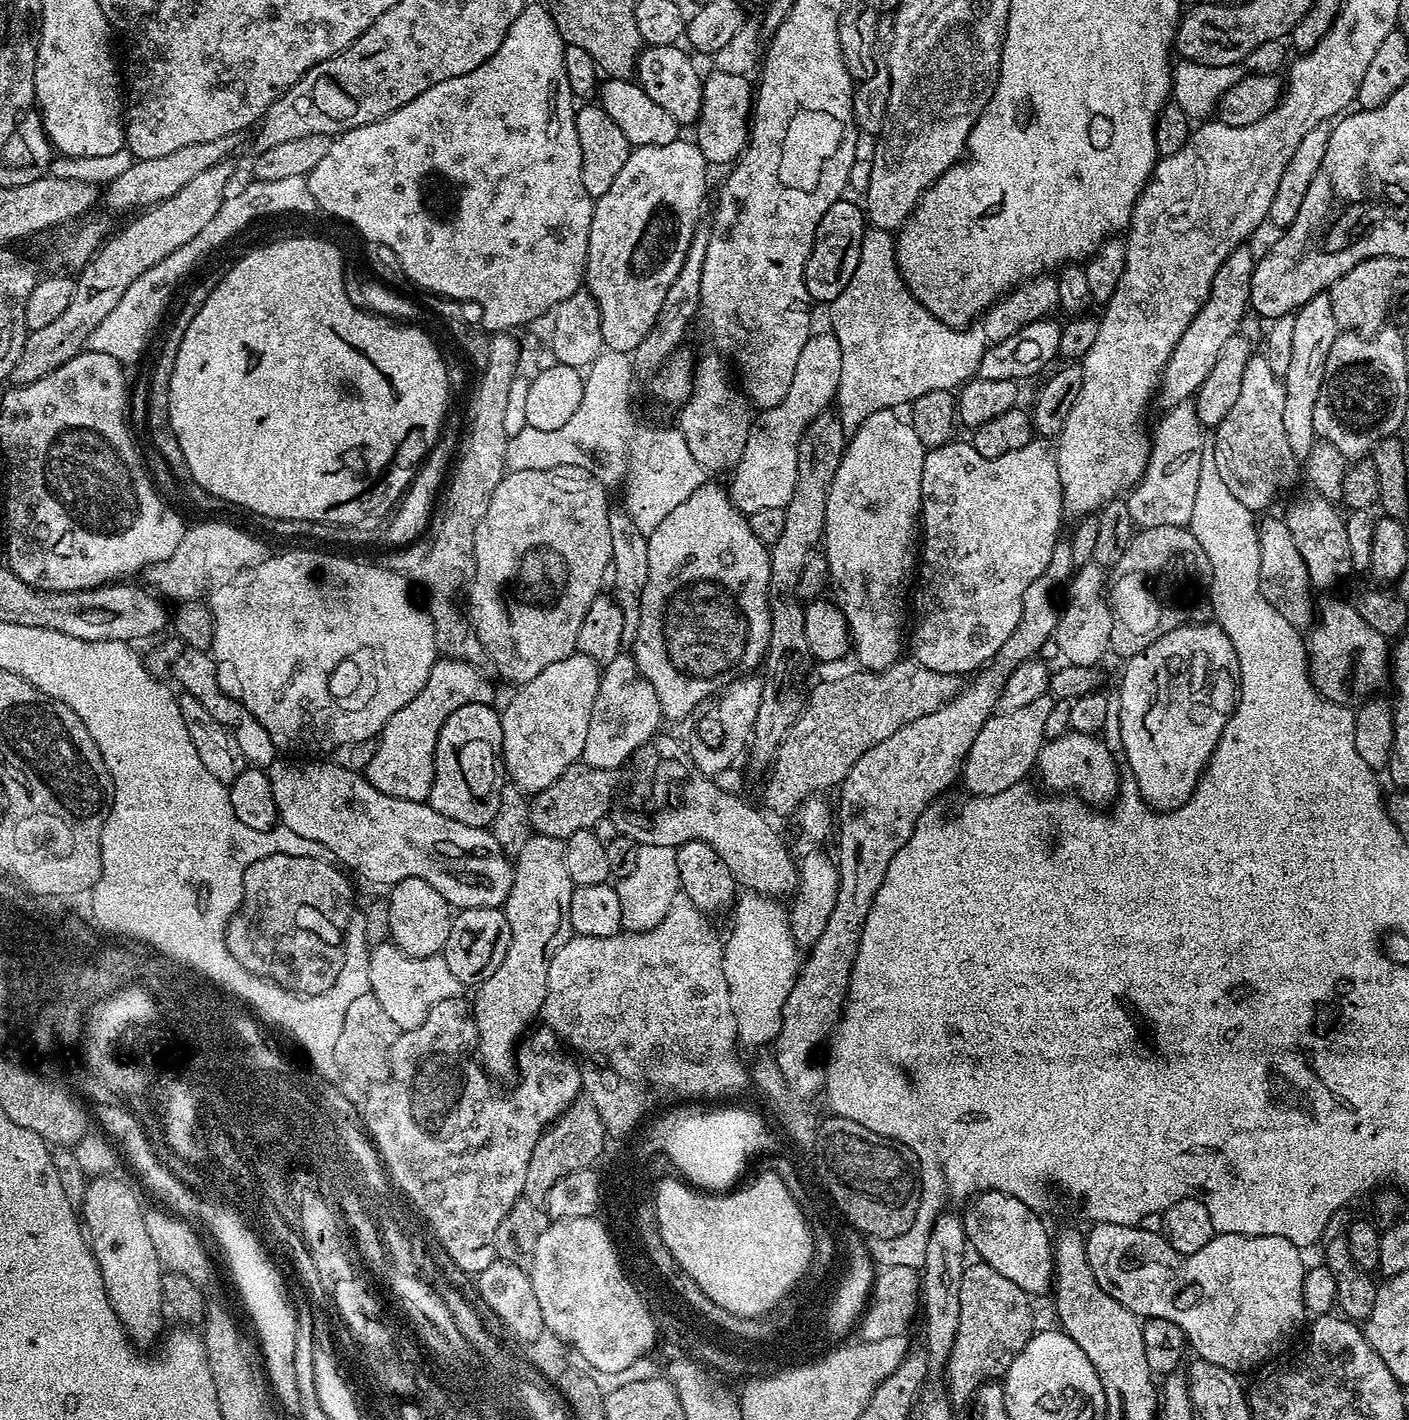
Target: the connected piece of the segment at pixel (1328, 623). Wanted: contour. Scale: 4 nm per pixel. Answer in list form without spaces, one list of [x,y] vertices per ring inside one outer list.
[[[1324,594],[1318,600],[1318,607],[1314,612],[1314,623],[1306,632],[1306,651],[1308,653],[1308,675],[1312,684],[1321,696],[1325,696],[1335,704],[1356,706],[1365,698],[1371,697],[1380,687],[1387,685],[1390,680],[1390,644],[1374,626],[1362,622],[1355,603],[1339,600],[1336,594]]]

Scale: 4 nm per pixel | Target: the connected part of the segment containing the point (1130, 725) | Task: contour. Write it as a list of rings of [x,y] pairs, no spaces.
[[[1186,622],[1178,630],[1170,630],[1170,634],[1162,634],[1162,638],[1150,642],[1141,653],[1128,658],[1123,666],[1125,666],[1124,677],[1120,680],[1120,697],[1118,697],[1120,705],[1119,747],[1124,748],[1124,756],[1128,759],[1128,768],[1132,771],[1129,773],[1131,779],[1135,780],[1138,786],[1140,797],[1145,800],[1150,808],[1155,808],[1158,812],[1172,812],[1176,808],[1181,808],[1192,797],[1192,791],[1195,790],[1196,784],[1200,780],[1200,774],[1210,762],[1210,758],[1220,741],[1222,730],[1232,716],[1232,711],[1236,708],[1240,678],[1240,667],[1238,666],[1236,651],[1230,642],[1230,638],[1220,629],[1219,624],[1215,622],[1209,622],[1209,624]]]

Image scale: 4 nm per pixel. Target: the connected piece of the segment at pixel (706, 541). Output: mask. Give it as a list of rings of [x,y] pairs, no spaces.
[[[705,482],[686,502],[681,502],[675,510],[670,510],[658,526],[654,526],[652,532],[647,533],[648,538],[648,569],[646,570],[646,582],[640,599],[640,621],[638,622],[638,634],[636,643],[631,645],[630,655],[636,662],[636,668],[654,686],[654,694],[660,703],[661,713],[672,720],[680,720],[688,716],[696,707],[703,705],[709,698],[717,695],[728,687],[733,680],[752,674],[761,667],[762,661],[768,651],[768,635],[770,634],[770,610],[768,609],[768,583],[770,582],[770,558],[768,557],[769,545],[758,542],[754,538],[754,532],[748,525],[748,516],[739,512],[732,505],[732,498],[723,487],[712,482]]]

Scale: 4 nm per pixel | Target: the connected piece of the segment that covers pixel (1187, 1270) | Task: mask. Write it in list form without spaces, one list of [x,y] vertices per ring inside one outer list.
[[[1097,1224],[1091,1225],[1092,1229],[1087,1229],[1084,1249],[1086,1250],[1086,1258],[1090,1262],[1090,1270],[1094,1270],[1094,1278],[1098,1282],[1098,1286],[1102,1286],[1102,1290],[1106,1290],[1106,1294],[1110,1294],[1110,1298],[1118,1298],[1118,1302],[1122,1302],[1122,1306],[1126,1306],[1126,1310],[1130,1310],[1134,1315],[1153,1320],[1154,1318],[1166,1318],[1166,1322],[1174,1322],[1174,1326],[1178,1326],[1184,1331],[1184,1339],[1196,1351],[1195,1355],[1199,1359],[1206,1362],[1214,1362],[1214,1366],[1222,1366],[1226,1370],[1237,1374],[1248,1372],[1251,1368],[1259,1366],[1263,1360],[1268,1360],[1280,1348],[1280,1343],[1287,1336],[1292,1336],[1296,1332],[1296,1327],[1303,1320],[1306,1320],[1304,1310],[1304,1302],[1302,1300],[1302,1282],[1306,1271],[1306,1263],[1302,1257],[1301,1249],[1294,1246],[1294,1242],[1290,1242],[1281,1236],[1243,1236],[1242,1234],[1226,1234],[1221,1232],[1213,1235],[1210,1242],[1206,1242],[1206,1246],[1202,1246],[1202,1250],[1194,1250],[1194,1254],[1182,1254],[1176,1252],[1174,1246],[1170,1246],[1170,1242],[1165,1240],[1160,1232],[1151,1232],[1145,1228],[1131,1224],[1130,1226],[1118,1226],[1117,1224]]]

